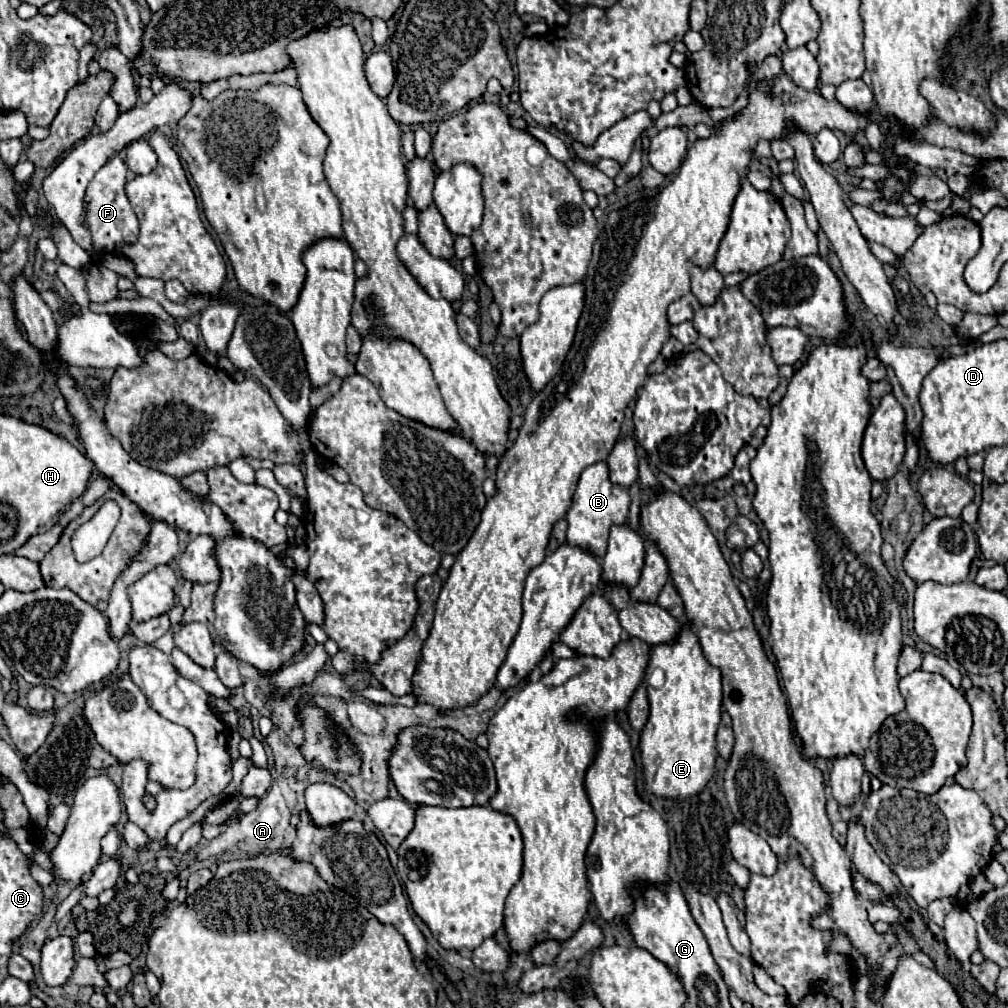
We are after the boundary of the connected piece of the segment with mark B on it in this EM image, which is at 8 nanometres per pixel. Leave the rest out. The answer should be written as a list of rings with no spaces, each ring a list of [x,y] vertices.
[[[597,461],[593,465],[589,465],[579,479],[577,491],[573,495],[573,503],[567,511],[567,539],[571,545],[579,545],[585,547],[589,551],[593,551],[597,557],[601,557],[607,549],[607,537],[609,537],[609,527],[615,523],[625,523],[627,513],[629,513],[629,505],[631,505],[631,497],[629,497],[629,489],[615,485],[609,481],[609,469],[605,461]]]

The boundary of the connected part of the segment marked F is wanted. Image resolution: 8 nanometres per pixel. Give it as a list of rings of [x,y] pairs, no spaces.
[[[115,157],[97,171],[97,175],[93,177],[93,181],[87,187],[83,227],[87,227],[91,231],[91,239],[93,239],[91,249],[89,249],[91,257],[105,253],[107,247],[109,247],[109,253],[115,253],[117,243],[135,243],[137,241],[139,223],[137,223],[137,215],[133,213],[129,199],[125,195],[125,175],[127,175],[125,163],[121,161],[121,157]]]

